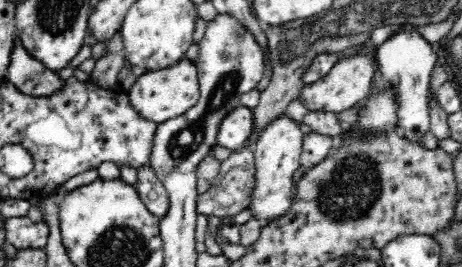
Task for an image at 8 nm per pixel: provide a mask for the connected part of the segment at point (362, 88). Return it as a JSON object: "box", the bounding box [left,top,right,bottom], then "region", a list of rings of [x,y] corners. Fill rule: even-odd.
{"box":[296,56,378,113],"region":[[[365,56],[344,58],[332,67],[332,70],[326,76],[319,78],[312,84],[304,85],[296,100],[303,104],[307,112],[340,113],[369,96],[370,82],[372,82],[372,76],[374,76],[376,70],[378,70],[377,62],[373,64]]]}

